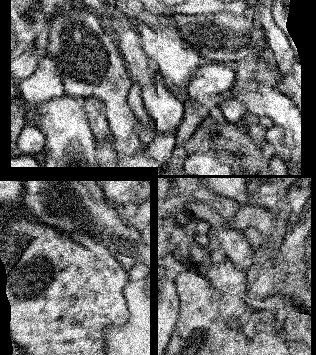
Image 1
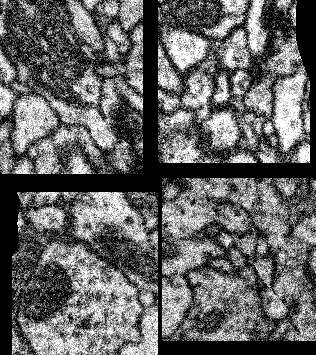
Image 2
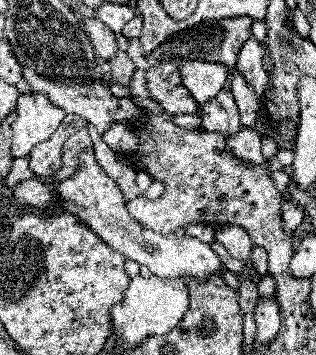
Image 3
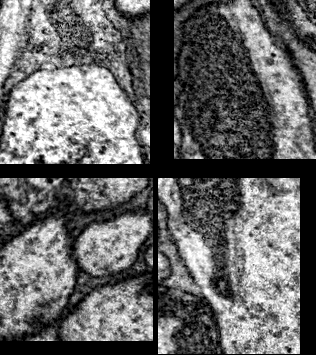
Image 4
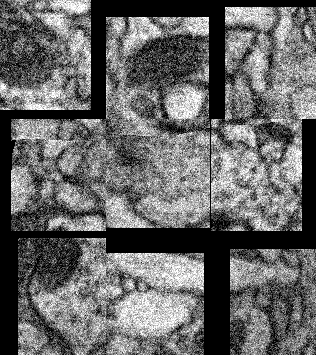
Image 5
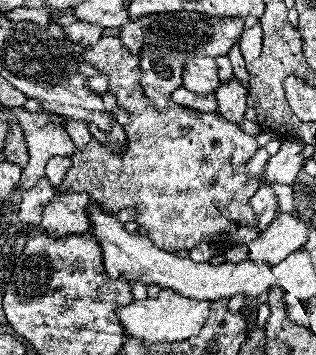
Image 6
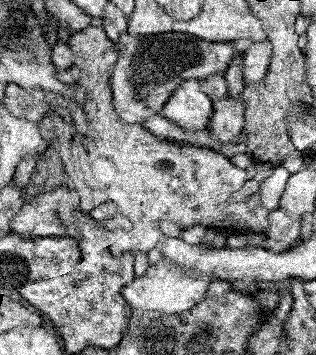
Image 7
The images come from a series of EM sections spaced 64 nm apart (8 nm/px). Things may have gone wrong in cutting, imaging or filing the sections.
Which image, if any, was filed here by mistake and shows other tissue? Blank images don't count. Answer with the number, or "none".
4

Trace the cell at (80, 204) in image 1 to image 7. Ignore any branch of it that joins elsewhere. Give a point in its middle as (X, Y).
(245, 266)

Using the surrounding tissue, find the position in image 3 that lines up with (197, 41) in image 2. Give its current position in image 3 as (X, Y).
(212, 67)

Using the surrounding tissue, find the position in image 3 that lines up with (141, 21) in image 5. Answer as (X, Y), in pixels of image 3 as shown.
(156, 17)

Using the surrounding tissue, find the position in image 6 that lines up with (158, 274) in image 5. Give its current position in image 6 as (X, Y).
(166, 282)

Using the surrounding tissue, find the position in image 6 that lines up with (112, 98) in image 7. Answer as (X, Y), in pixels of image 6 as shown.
(144, 98)

